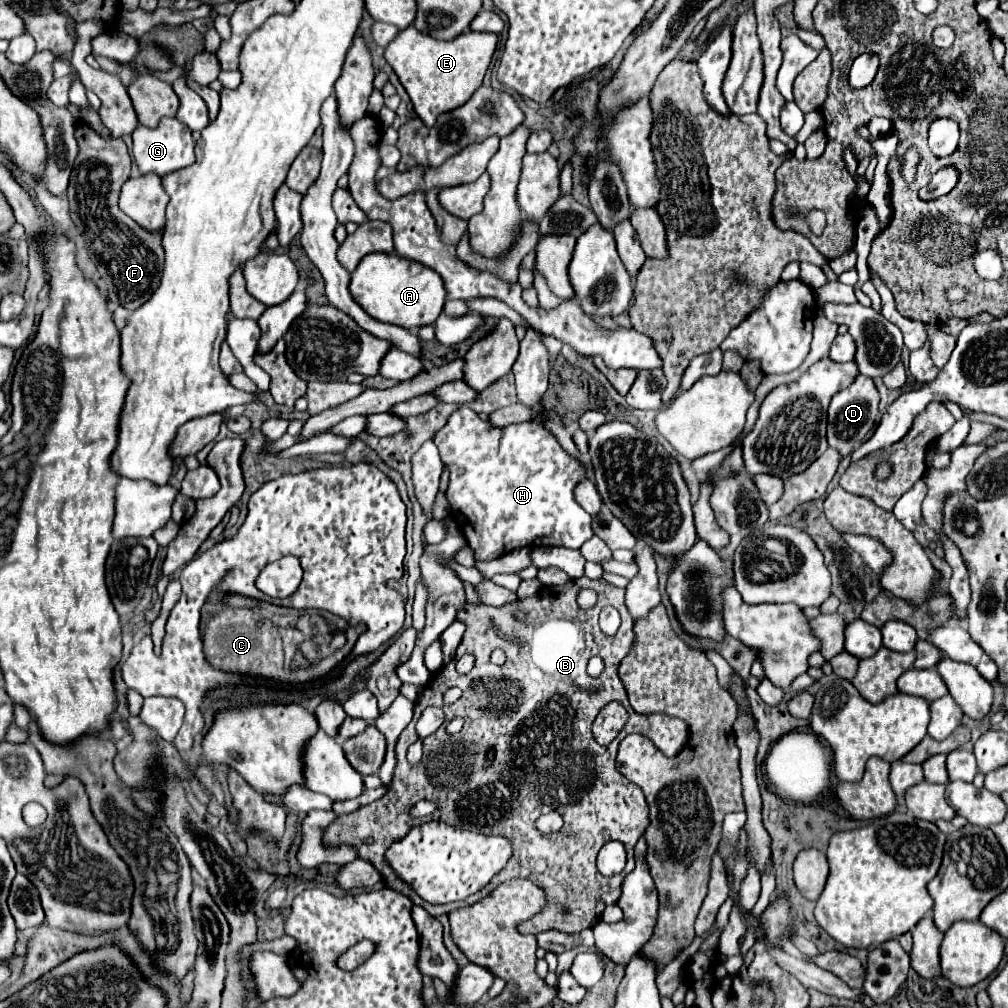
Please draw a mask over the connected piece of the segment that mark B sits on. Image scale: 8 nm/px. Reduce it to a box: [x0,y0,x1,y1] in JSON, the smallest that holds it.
[323,576,689,934]

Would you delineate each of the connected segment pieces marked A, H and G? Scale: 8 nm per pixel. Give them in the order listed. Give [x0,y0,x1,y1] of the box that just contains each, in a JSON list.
[[351,254,445,330],[433,406,593,560],[133,118,195,176]]

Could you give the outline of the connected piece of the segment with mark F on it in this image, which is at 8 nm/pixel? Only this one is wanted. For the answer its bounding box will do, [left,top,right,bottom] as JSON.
[67,124,163,310]

